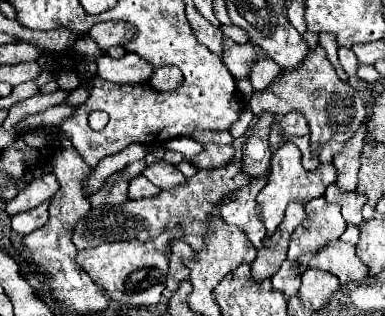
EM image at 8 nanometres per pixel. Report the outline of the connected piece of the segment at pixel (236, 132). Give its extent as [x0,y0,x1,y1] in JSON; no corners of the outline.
[230,105,254,137]

